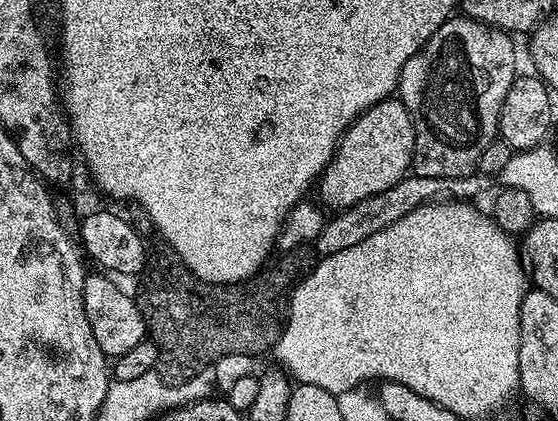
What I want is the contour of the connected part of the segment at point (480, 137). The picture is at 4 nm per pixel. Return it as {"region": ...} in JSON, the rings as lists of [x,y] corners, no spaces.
{"region":[[[453,17],[447,19],[440,26],[438,33],[434,33],[434,37],[430,37],[430,41],[426,41],[426,45],[421,51],[414,53],[414,57],[410,57],[410,61],[406,61],[406,65],[402,65],[398,98],[400,102],[406,105],[414,125],[416,140],[414,141],[411,170],[415,174],[422,177],[462,178],[473,174],[477,170],[482,157],[482,149],[486,149],[486,145],[490,145],[493,139],[497,138],[502,101],[506,101],[506,93],[510,93],[510,85],[516,80],[518,74],[518,68],[516,68],[516,47],[512,44],[512,39],[513,36],[509,32],[500,31],[498,28],[491,27],[485,23],[479,23],[477,19]]]}

